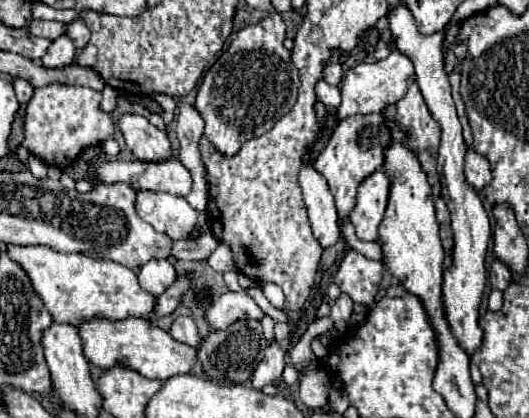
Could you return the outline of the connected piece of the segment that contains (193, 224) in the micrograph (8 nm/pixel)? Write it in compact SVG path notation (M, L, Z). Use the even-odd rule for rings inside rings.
M142 191L136 201L138 215L148 221L156 231L170 235L174 241L190 239L198 231L208 231L206 211L196 211L184 197L170 193Z

